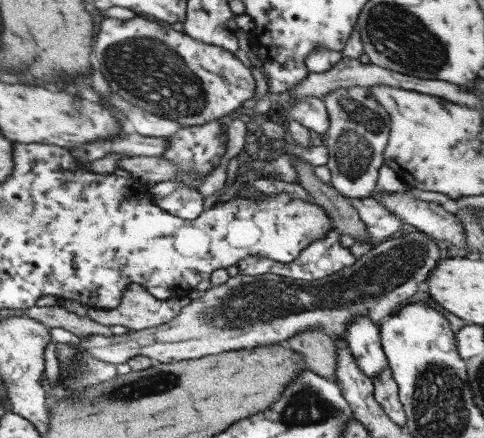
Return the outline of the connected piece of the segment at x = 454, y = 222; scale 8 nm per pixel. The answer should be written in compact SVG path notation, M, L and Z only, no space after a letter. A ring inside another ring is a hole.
M373 189L371 197L385 204L389 211L399 216L403 223L414 225L437 240L446 241L458 253L468 255L465 229L458 217L443 209L443 205L415 198L409 191L381 193Z

